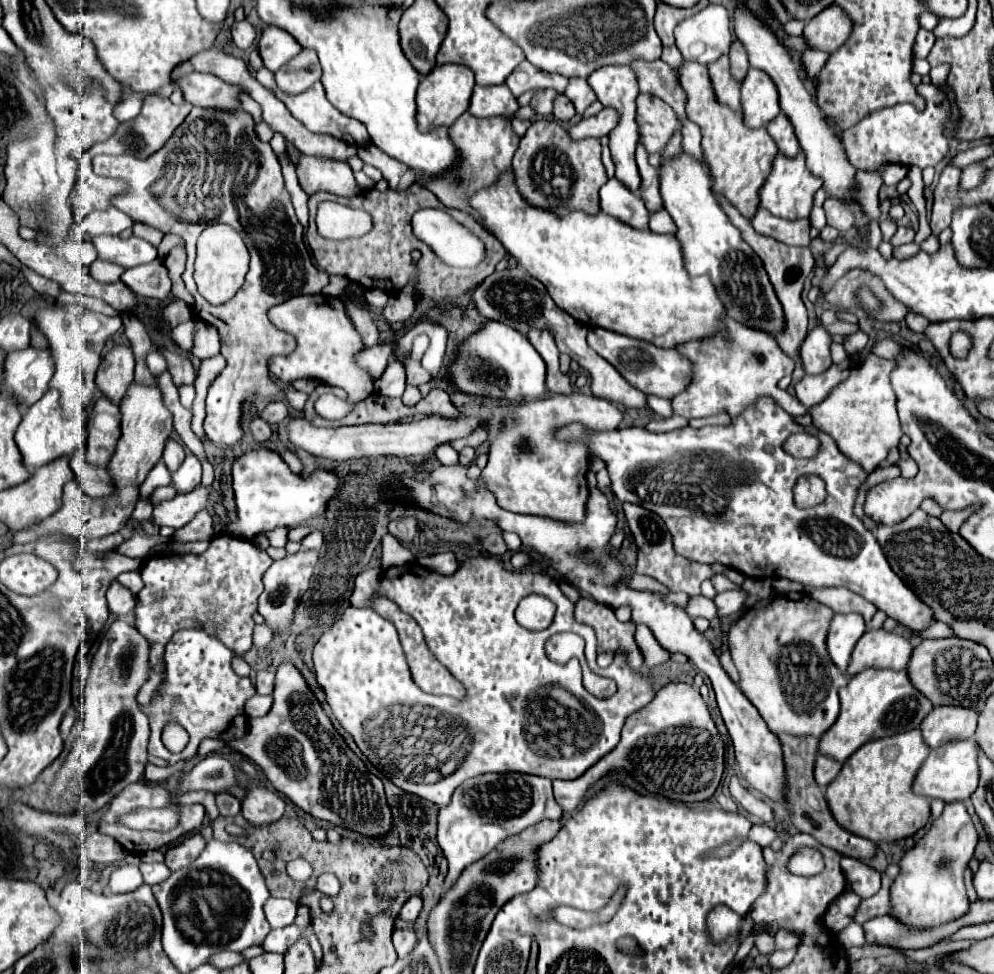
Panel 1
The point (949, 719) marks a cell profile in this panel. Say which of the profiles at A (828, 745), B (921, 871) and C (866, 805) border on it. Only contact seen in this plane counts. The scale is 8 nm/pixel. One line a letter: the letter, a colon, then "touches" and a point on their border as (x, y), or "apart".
A: touches (926, 716)
B: apart
C: touches (923, 738)

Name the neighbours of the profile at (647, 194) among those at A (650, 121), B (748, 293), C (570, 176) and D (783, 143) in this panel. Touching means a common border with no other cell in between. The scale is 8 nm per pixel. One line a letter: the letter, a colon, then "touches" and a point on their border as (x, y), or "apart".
A: touches (644, 145)
B: touches (659, 188)
C: apart
D: apart

